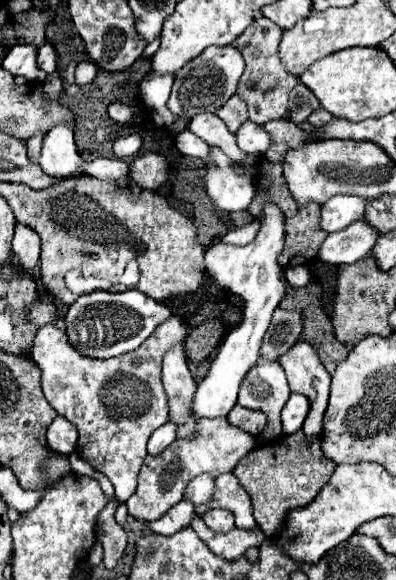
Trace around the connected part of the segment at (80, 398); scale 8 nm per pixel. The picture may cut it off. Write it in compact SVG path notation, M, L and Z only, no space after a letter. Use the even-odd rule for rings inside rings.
M171 316L171 320L165 320L163 324L159 324L159 328L155 328L155 336L151 336L147 344L141 344L135 352L127 352L123 356L107 358L107 360L93 360L87 356L81 356L67 342L65 330L57 328L55 324L45 324L43 328L39 328L35 336L31 358L41 368L41 386L47 402L55 408L57 414L61 414L63 418L67 418L71 424L77 426L79 442L75 452L113 482L115 496L119 498L119 502L125 502L137 488L137 474L143 466L143 460L147 458L149 436L169 420L167 396L161 386L161 362L165 352L175 344L183 342L185 336L187 336L187 326L181 322L179 316ZM117 374L133 376L139 382L111 382Z

